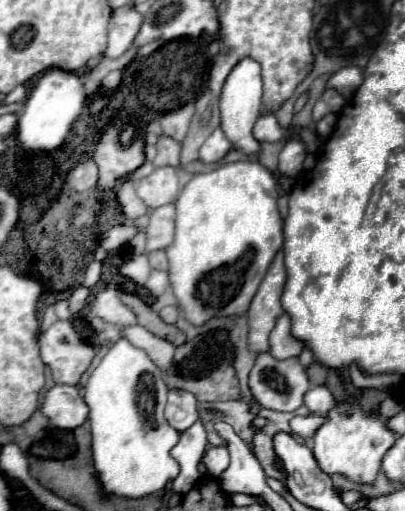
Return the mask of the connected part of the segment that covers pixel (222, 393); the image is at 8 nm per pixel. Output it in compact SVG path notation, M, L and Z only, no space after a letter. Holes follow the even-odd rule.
M211 330L207 334L199 334L191 338L189 342L177 346L175 354L175 368L167 370L163 374L163 380L169 388L189 390L195 394L197 402L225 402L225 400L241 400L241 388L239 378L233 368L235 360L235 346L229 340L227 330ZM187 360L189 360L189 372L187 372Z

